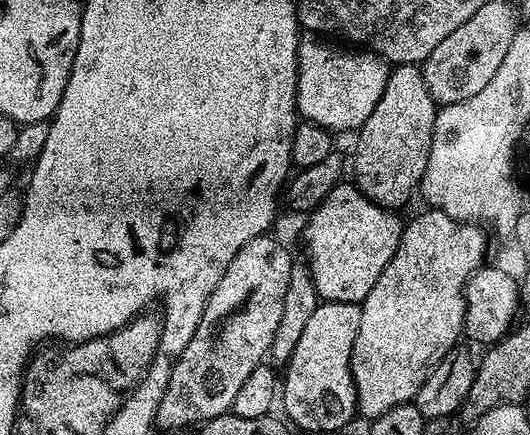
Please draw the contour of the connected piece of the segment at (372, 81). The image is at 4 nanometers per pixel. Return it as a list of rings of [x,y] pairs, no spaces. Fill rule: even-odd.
[[[312,33],[301,38],[298,45],[296,109],[305,120],[322,125],[330,132],[355,132],[366,117],[374,113],[374,105],[378,105],[386,89],[390,64],[371,49],[335,47],[332,43],[335,42]]]

